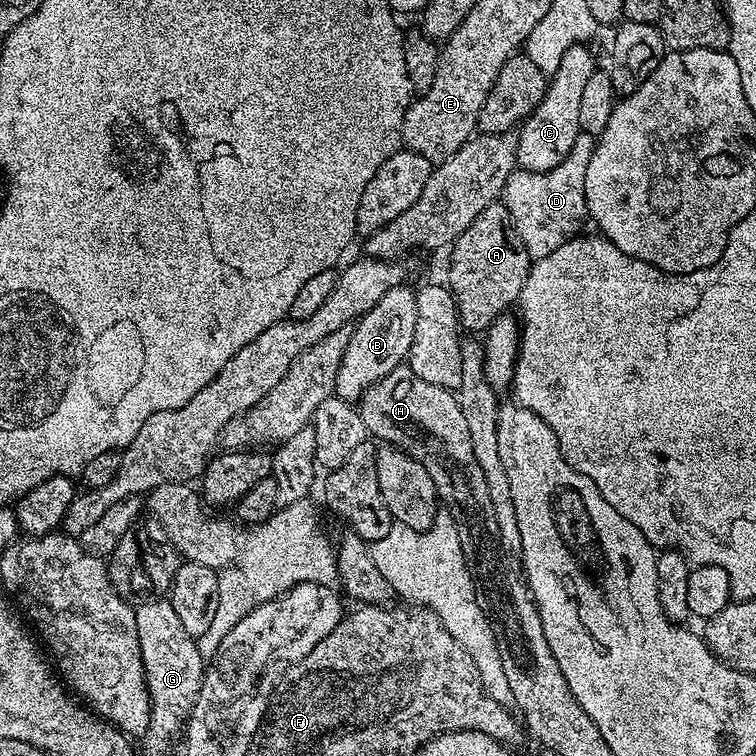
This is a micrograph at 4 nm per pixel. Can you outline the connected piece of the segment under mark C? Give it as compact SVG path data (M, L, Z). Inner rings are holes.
M583 43L575 44L566 54L562 54L562 66L550 77L548 89L538 107L519 125L517 138L517 165L526 172L545 172L554 170L558 162L574 150L574 138L578 138L578 110L582 93L590 74L598 71L598 64L592 52Z

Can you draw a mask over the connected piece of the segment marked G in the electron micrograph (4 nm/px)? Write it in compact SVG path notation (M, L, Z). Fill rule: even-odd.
M148 598L135 605L138 626L138 650L142 654L144 677L148 696L152 700L152 713L142 743L148 752L164 752L181 739L188 711L196 701L204 677L206 662L198 654L196 637L186 634L174 606L168 598Z

